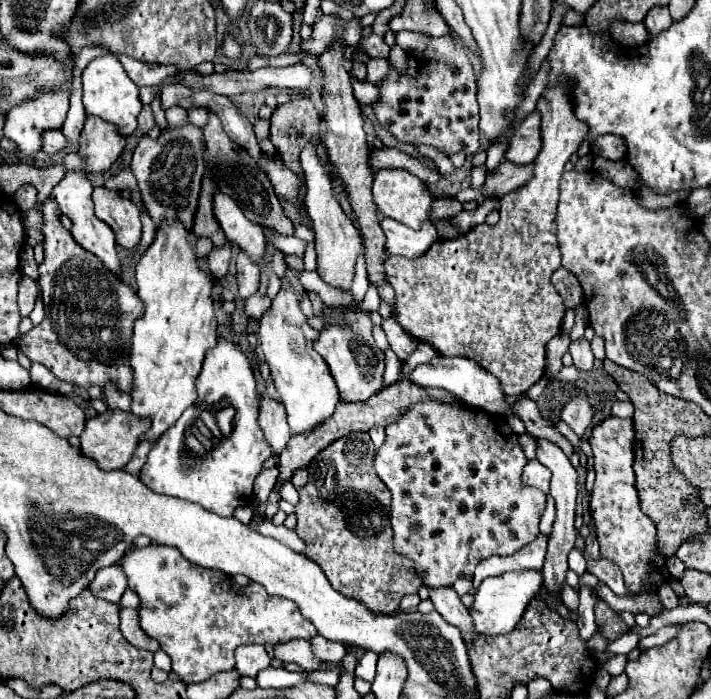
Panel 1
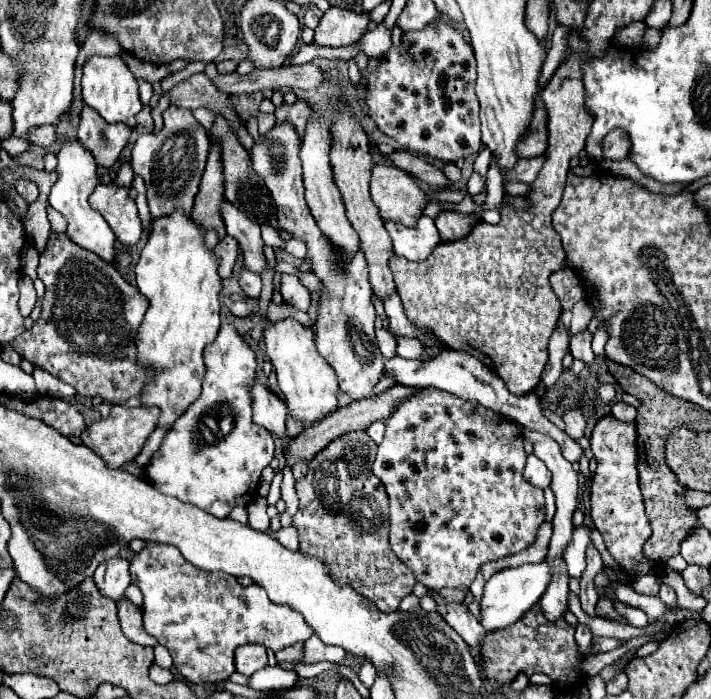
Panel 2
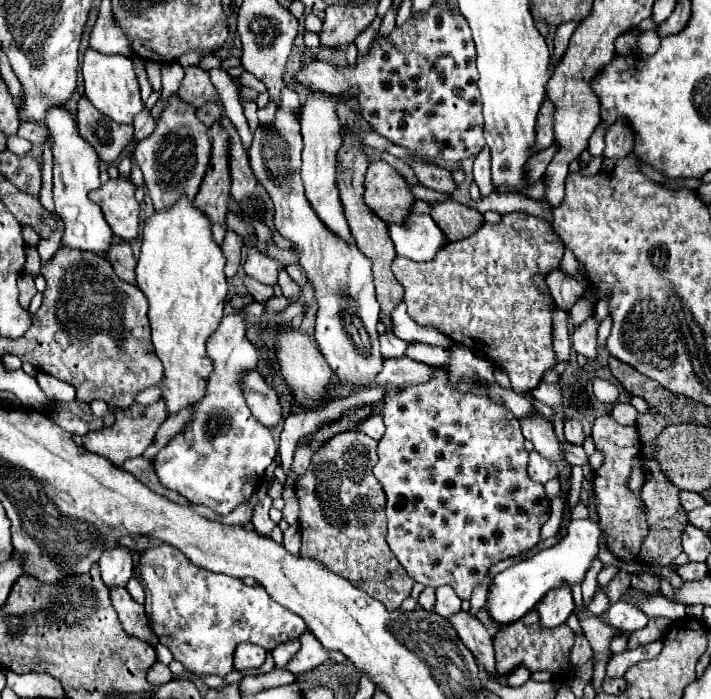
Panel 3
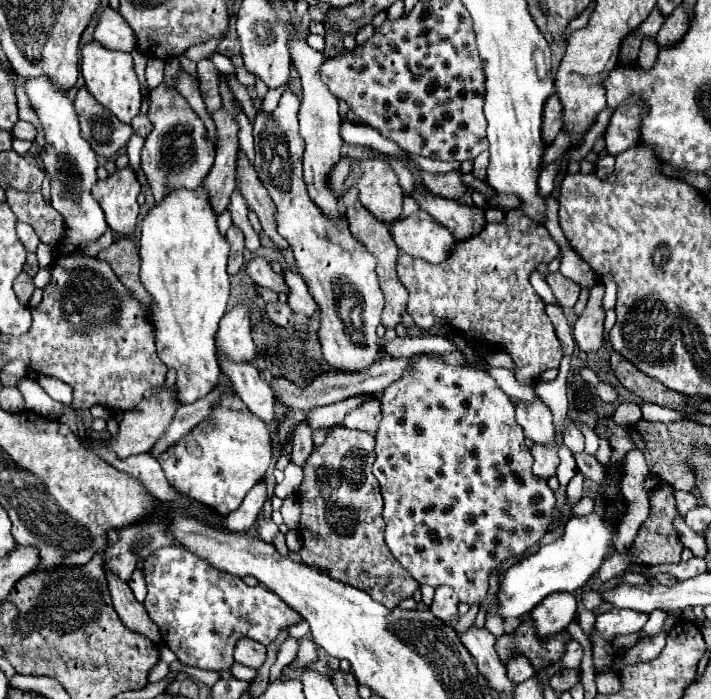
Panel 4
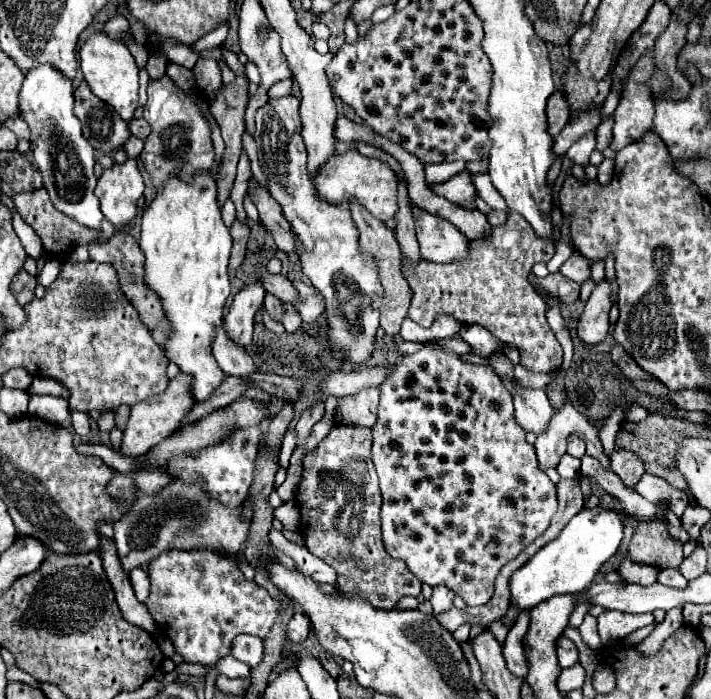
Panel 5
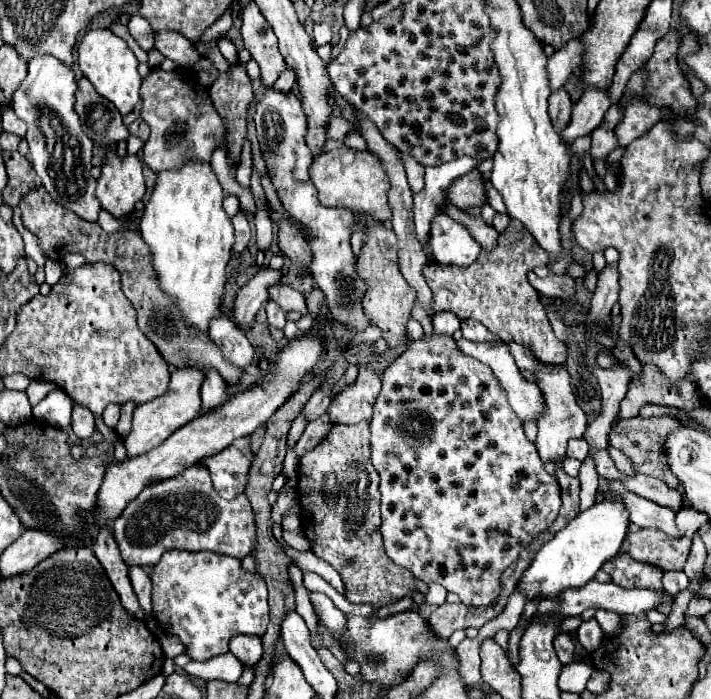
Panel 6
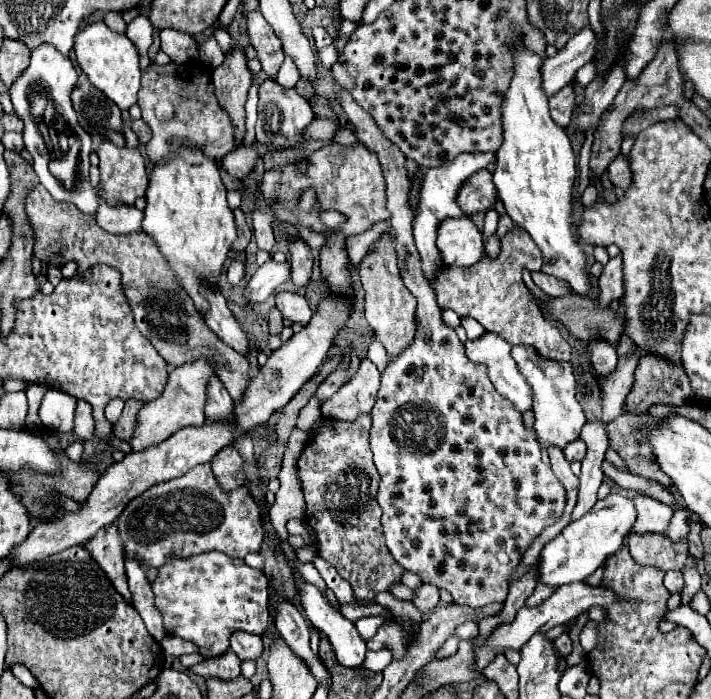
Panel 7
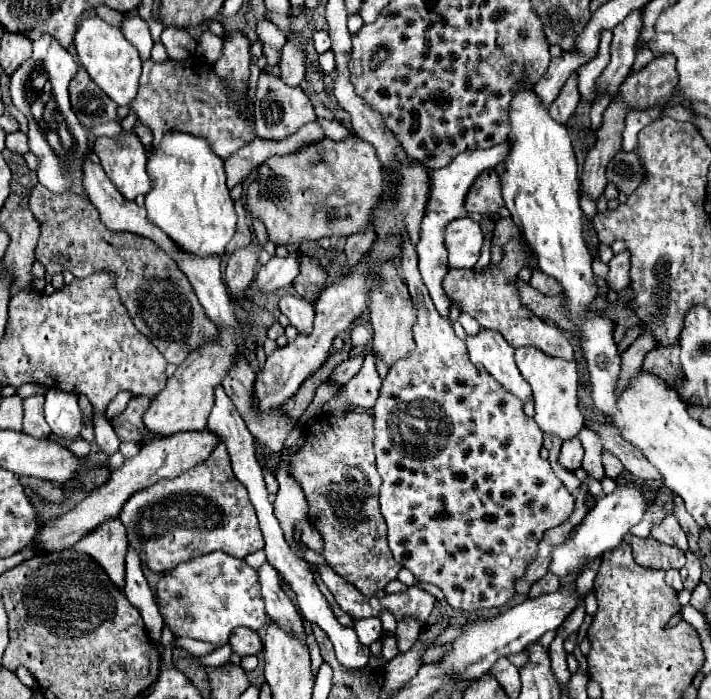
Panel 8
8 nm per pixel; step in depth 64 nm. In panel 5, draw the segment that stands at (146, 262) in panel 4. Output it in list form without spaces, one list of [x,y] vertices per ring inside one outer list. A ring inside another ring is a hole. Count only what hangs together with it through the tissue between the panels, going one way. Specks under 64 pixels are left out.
[[[198,172],[192,184],[186,184],[178,178],[168,180],[164,190],[156,196],[156,200],[150,202],[150,206],[142,214],[140,248],[146,256],[144,282],[160,298],[164,316],[170,322],[170,336],[162,344],[164,356],[168,358],[168,362],[174,362],[180,368],[180,372],[192,376],[190,384],[192,396],[196,400],[204,400],[224,380],[224,374],[220,372],[220,366],[212,356],[212,340],[216,336],[216,326],[220,326],[220,320],[224,316],[226,298],[230,296],[230,282],[226,270],[232,248],[232,238],[228,234],[228,228],[220,220],[220,206],[216,204],[216,182],[212,180],[212,174]]]

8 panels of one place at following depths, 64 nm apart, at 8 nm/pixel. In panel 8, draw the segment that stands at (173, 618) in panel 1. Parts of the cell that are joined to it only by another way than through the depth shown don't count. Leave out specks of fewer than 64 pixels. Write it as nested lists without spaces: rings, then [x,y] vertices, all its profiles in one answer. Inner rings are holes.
[[[224,552],[204,554],[166,570],[156,584],[156,600],[172,634],[210,642],[216,648],[228,644],[234,628],[248,626],[258,631],[269,621],[256,570]]]

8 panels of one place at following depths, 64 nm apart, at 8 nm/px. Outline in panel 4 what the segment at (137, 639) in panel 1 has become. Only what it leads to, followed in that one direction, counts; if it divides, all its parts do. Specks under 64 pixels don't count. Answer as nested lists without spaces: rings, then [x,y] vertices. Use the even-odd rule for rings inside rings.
[[[108,576],[108,584],[110,584],[112,606],[118,612],[122,624],[128,630],[138,632],[138,634],[146,636],[148,640],[152,640],[154,644],[158,644],[160,632],[158,632],[156,624],[152,624],[152,620],[148,618],[146,608],[132,596],[132,590],[128,588],[128,584],[124,580],[116,580],[116,576]]]

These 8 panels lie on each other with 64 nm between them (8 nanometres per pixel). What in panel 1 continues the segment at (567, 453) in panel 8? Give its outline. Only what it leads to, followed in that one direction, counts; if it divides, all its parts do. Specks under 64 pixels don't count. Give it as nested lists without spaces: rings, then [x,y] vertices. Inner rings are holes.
[[[578,394],[574,396],[566,408],[562,410],[562,420],[578,434],[578,436],[584,436],[586,428],[590,426],[592,422],[592,416],[594,416],[594,410],[592,410],[592,404],[588,400],[586,394]]]

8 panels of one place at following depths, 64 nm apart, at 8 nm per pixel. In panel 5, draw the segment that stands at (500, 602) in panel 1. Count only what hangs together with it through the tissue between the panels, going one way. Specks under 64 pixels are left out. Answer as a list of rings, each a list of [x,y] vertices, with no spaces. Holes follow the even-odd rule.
[[[580,510],[560,532],[558,538],[542,546],[522,568],[510,576],[510,604],[520,612],[532,610],[556,594],[574,594],[590,586],[604,562],[608,562],[622,540],[622,518],[614,510]]]

